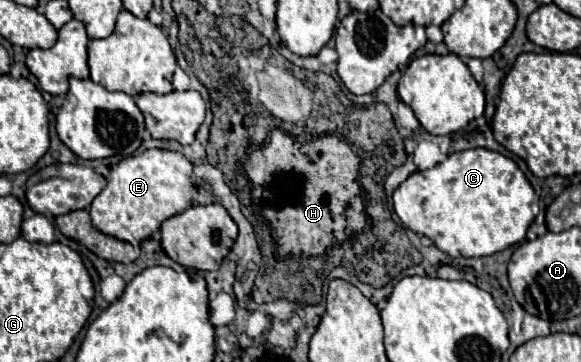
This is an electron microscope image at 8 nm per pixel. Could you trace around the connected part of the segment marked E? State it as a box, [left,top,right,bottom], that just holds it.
[91,149,193,247]

